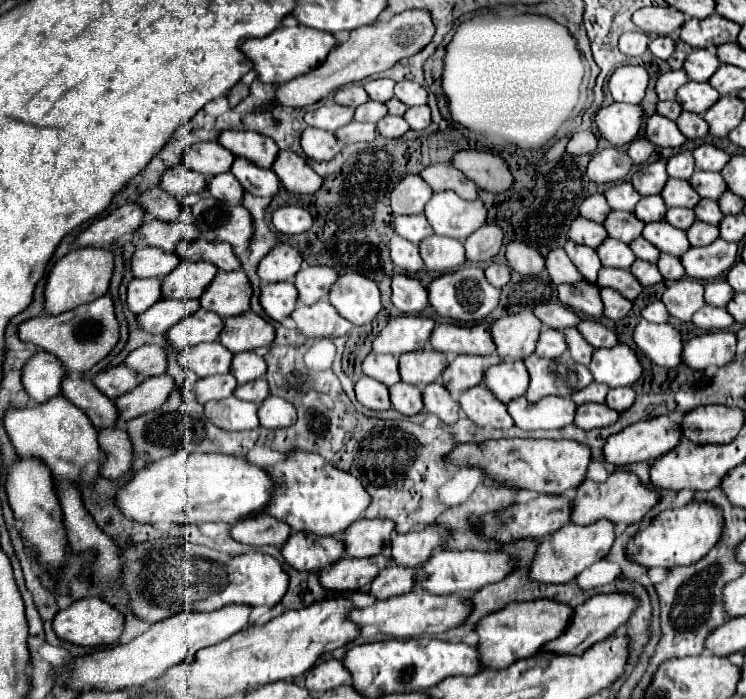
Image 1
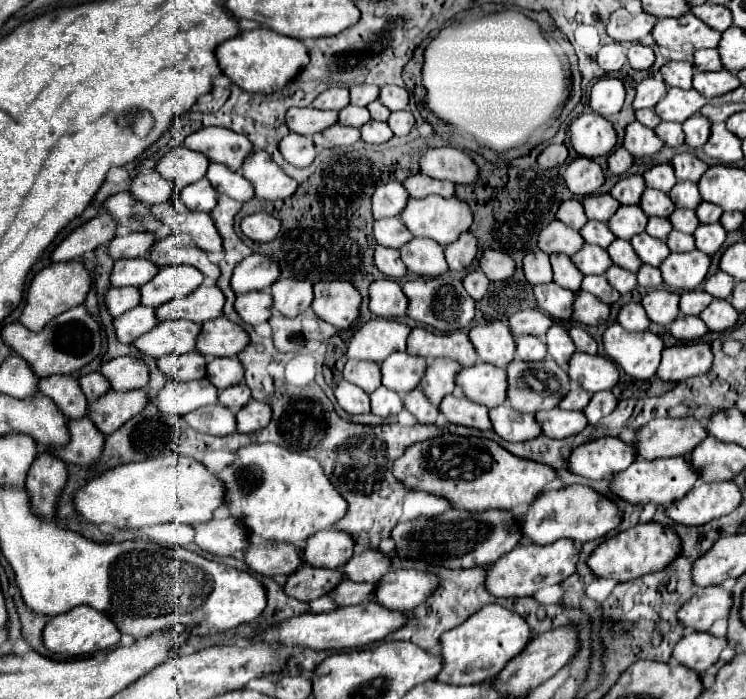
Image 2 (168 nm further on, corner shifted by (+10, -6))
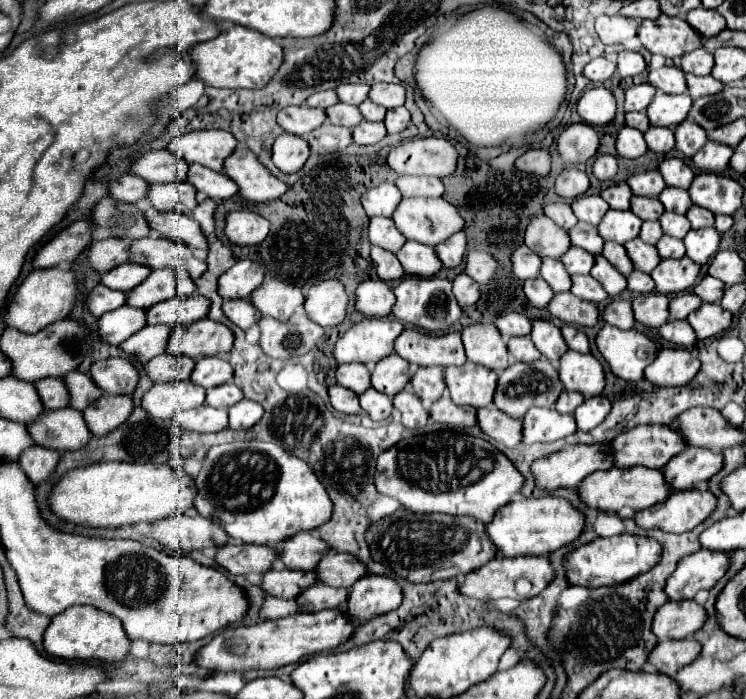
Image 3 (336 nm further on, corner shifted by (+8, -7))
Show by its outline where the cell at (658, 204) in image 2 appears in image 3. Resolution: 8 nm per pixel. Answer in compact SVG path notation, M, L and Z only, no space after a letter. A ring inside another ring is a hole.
M632 196L630 210L642 220L658 220L658 216L664 214L664 206L660 204L658 198L642 198L642 196Z

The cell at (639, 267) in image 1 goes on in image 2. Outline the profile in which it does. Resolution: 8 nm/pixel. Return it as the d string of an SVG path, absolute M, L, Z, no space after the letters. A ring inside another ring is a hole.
M612 265L608 271L606 271L606 279L610 281L610 285L620 291L622 295L624 293L630 293L634 287L636 287L636 275L634 273L628 273L626 269L618 269L616 265Z

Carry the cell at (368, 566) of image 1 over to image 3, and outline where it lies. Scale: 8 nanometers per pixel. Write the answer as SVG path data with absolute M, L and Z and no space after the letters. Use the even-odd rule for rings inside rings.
M272 568L266 572L262 590L268 596L280 596L280 598L296 598L304 588L318 582L316 572L300 572L300 570L288 570L288 568Z

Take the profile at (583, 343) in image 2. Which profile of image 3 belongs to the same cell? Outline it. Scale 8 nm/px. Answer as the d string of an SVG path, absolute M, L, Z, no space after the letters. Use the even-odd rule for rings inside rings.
M562 326L562 336L564 336L564 340L566 340L570 350L584 352L584 354L590 352L588 338L586 338L586 334L580 328L576 328L576 326Z

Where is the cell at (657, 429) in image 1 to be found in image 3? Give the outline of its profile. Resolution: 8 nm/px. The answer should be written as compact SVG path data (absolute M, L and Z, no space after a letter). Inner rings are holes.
M574 444L532 464L536 484L546 490L578 486L588 474L608 468L612 468L612 452L600 450L596 444Z

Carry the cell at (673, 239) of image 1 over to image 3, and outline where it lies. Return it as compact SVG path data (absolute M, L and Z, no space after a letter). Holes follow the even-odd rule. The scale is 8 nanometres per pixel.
M640 238L630 240L628 244L624 244L624 248L628 250L628 256L634 262L634 266L642 272L652 272L658 266L658 262L662 260L660 254L656 252L656 246L644 244L644 240L640 240Z

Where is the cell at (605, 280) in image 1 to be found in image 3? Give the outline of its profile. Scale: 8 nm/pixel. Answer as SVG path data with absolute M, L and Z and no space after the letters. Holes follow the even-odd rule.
M590 274L572 276L572 290L570 292L582 300L588 300L588 302L602 302L608 298L604 288L600 288L600 282L596 278L592 278Z

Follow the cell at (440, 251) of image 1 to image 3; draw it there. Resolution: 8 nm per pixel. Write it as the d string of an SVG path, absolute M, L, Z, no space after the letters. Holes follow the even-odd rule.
M406 242L396 258L404 266L406 276L418 276L418 278L432 278L442 270L440 258L436 256L432 246L420 244L420 242Z

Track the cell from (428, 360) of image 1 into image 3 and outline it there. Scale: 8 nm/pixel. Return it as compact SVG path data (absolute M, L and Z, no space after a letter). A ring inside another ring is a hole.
M390 354L384 360L376 364L372 370L372 388L388 394L390 398L396 396L396 392L402 392L410 378L412 378L412 366L408 360L404 360L398 354Z

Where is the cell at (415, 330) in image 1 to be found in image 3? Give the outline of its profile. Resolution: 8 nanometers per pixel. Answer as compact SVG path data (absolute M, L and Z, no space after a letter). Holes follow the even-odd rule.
M364 318L354 324L338 342L334 356L338 364L342 362L362 362L366 366L376 366L384 356L394 352L394 340L400 336L404 326L398 320L388 318Z

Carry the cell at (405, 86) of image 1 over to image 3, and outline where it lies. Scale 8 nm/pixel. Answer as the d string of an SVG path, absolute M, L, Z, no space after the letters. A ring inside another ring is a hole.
M372 84L368 98L376 104L382 104L384 108L396 108L404 106L406 90L402 84Z

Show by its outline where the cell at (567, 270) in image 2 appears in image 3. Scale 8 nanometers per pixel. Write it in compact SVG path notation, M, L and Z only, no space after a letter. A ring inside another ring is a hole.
M544 258L542 260L542 268L540 268L540 276L550 284L550 288L554 292L568 292L572 286L572 278L566 272L566 268L560 264L560 260L554 258Z

